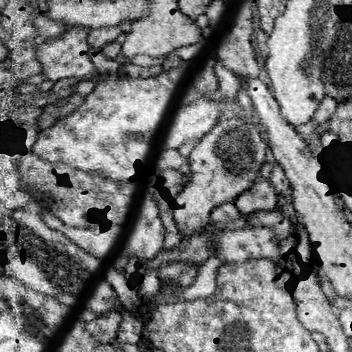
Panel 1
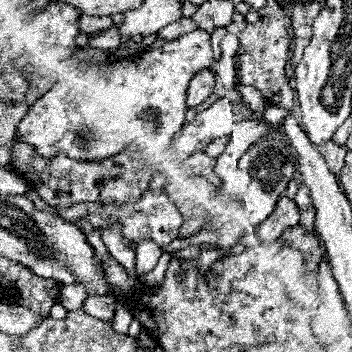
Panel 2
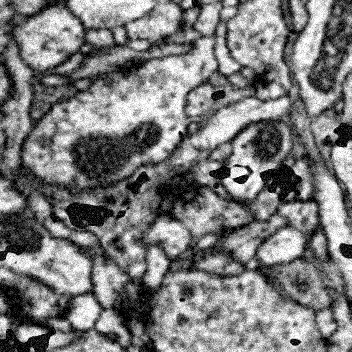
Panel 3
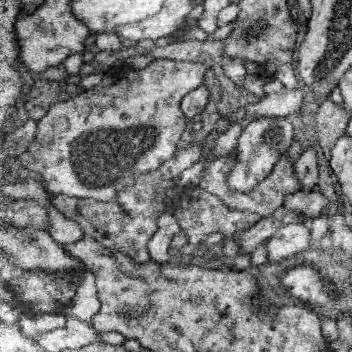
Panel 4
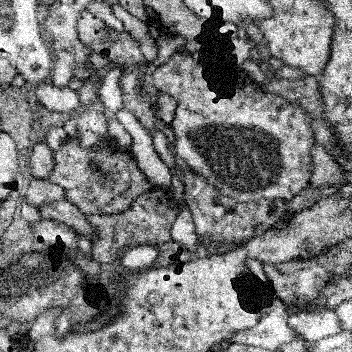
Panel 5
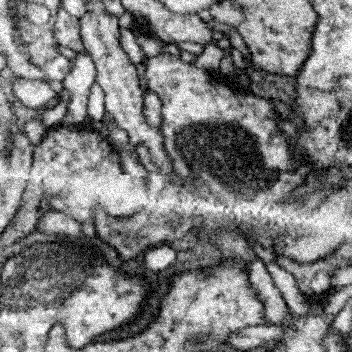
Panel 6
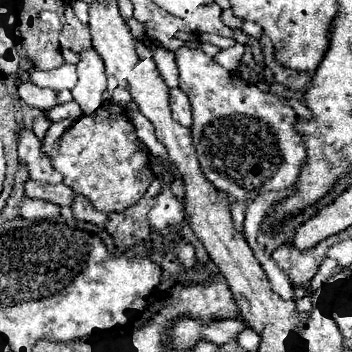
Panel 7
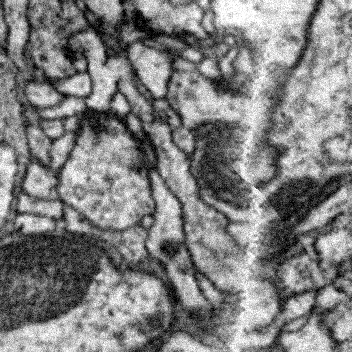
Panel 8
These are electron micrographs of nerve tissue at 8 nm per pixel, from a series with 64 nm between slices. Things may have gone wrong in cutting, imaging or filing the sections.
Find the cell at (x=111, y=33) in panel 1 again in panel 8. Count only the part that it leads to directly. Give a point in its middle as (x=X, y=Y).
(x=209, y=67)

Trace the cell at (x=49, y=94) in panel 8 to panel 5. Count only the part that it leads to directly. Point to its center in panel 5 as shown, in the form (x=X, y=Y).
(x=58, y=100)

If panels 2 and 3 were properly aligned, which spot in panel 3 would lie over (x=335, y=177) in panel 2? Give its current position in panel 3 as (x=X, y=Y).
(x=327, y=160)

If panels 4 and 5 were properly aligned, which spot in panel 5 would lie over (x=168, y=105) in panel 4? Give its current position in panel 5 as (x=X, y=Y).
(x=183, y=105)

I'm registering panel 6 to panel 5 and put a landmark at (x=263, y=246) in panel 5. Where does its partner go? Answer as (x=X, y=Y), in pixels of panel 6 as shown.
(x=281, y=246)

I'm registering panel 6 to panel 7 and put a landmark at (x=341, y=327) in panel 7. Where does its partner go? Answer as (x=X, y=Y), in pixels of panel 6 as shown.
(x=351, y=335)

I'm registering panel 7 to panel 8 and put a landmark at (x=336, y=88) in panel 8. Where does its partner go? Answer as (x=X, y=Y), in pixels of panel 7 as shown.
(x=349, y=96)

